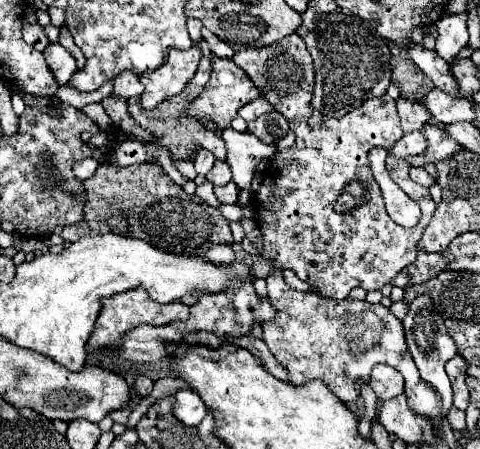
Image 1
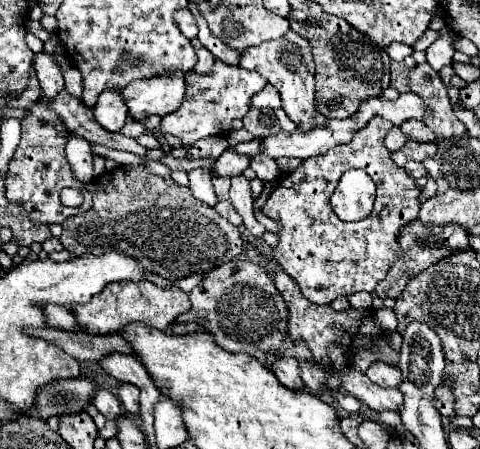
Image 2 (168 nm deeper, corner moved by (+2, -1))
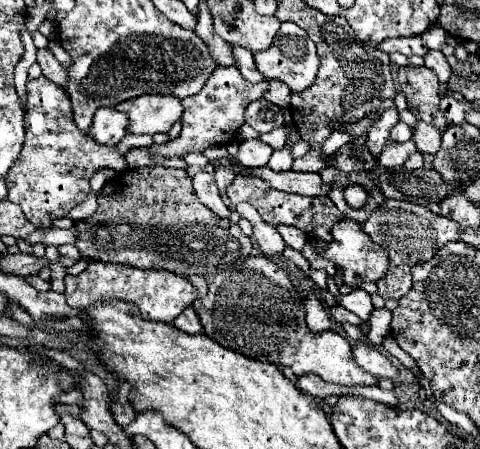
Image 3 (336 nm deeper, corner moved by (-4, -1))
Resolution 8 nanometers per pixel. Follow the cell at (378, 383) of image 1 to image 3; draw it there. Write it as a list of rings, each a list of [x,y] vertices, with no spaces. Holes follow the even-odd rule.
[[[358,342],[352,346],[352,358],[356,360],[356,364],[360,368],[364,368],[366,372],[370,372],[374,376],[396,378],[396,374],[398,374],[398,370],[390,364],[390,360],[376,348],[370,348],[370,344],[366,344],[366,342]]]

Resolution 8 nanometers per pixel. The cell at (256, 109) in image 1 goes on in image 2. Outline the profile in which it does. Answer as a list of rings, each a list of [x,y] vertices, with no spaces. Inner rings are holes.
[[[266,86],[264,90],[260,90],[258,94],[252,96],[252,102],[250,102],[252,108],[280,108],[280,96],[278,92],[274,90],[274,86]]]

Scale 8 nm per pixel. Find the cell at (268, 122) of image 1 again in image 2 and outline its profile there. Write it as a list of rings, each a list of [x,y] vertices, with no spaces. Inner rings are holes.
[[[250,108],[248,114],[242,118],[244,128],[254,136],[254,138],[266,138],[266,136],[276,136],[280,132],[280,122],[274,114],[272,108]]]

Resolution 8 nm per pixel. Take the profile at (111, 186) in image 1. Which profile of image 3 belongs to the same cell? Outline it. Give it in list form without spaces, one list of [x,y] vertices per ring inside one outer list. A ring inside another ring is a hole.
[[[162,166],[130,168],[118,174],[98,192],[98,210],[94,212],[94,216],[76,222],[76,228],[78,228],[76,248],[86,258],[100,262],[120,262],[136,268],[158,266],[176,272],[178,276],[184,278],[194,274],[206,276],[214,272],[232,270],[240,266],[252,250],[250,238],[242,234],[238,224],[218,218],[204,204],[200,204],[192,188],[192,178],[188,176],[186,170],[174,170]]]

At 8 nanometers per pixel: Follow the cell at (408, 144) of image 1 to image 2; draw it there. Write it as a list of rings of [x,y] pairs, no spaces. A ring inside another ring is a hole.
[[[394,126],[390,132],[388,132],[388,136],[386,136],[386,148],[388,148],[388,152],[396,152],[398,148],[402,148],[402,146],[406,146],[406,136],[402,134],[402,130],[398,128],[398,126]]]

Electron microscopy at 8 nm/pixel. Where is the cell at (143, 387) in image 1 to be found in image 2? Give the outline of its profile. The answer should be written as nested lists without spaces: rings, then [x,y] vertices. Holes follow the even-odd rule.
[[[126,382],[120,384],[118,398],[124,404],[128,414],[138,414],[138,396],[140,396],[140,390],[134,384],[126,384]]]

